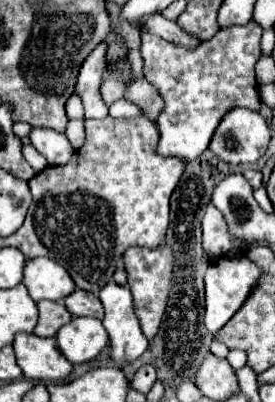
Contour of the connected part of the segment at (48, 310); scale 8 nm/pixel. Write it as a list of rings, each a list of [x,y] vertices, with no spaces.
[[[37,303],[39,307],[39,323],[35,327],[35,335],[39,337],[55,337],[55,333],[71,321],[71,313],[63,303]]]

